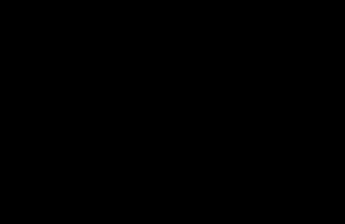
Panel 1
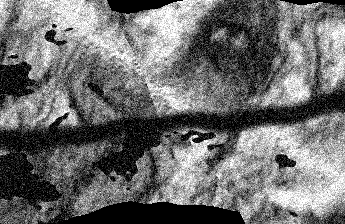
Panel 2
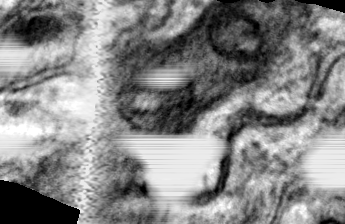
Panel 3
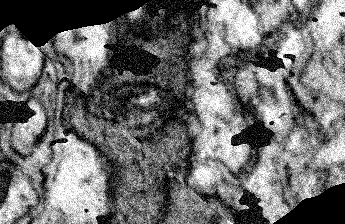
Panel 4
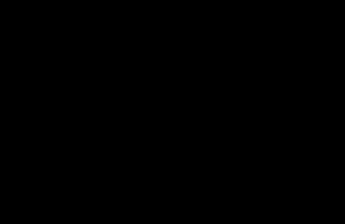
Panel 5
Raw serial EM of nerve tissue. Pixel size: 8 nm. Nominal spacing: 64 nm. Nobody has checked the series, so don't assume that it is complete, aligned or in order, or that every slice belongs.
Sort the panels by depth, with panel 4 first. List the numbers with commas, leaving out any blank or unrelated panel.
4, 2, 3

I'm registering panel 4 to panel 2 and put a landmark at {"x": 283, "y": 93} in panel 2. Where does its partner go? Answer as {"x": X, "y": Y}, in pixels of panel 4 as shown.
{"x": 225, "y": 24}

